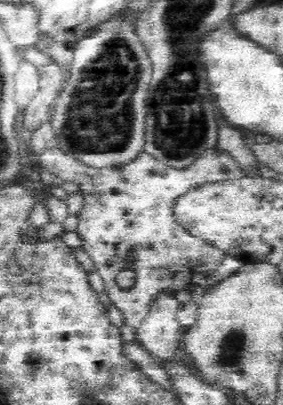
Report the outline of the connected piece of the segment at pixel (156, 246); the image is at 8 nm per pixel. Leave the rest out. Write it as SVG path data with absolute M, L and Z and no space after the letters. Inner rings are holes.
M56 142L42 149L39 160L39 164L55 176L64 181L73 181L82 188L84 206L78 213L79 221L76 230L85 240L83 250L93 261L98 275L102 277L104 294L108 302L113 303L121 311L126 325L139 327L147 317L153 301L163 293L177 295L179 291L187 291L193 294L199 289L207 289L205 285L211 281L211 275L219 269L226 253L205 238L189 232L175 218L175 203L179 197L204 183L247 176L246 169L235 160L229 150L221 149L217 145L211 149L204 149L204 152L201 152L201 155L185 169L170 167L145 150L140 151L127 165L97 169L76 161L73 156L63 152L63 148ZM123 269L131 269L135 273L135 283L130 288L121 288L115 281L115 276Z

